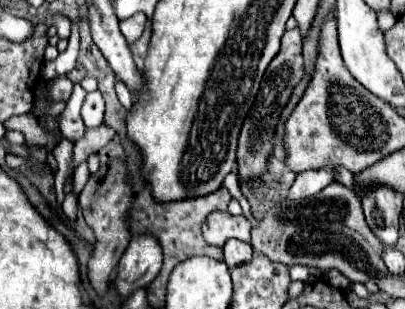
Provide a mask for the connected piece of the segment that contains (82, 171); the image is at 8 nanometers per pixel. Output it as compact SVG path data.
M84 160L84 162L78 164L76 170L74 170L74 190L76 190L76 192L80 192L80 190L84 188L84 184L88 182L88 176L90 176L90 172L88 172L88 162Z

